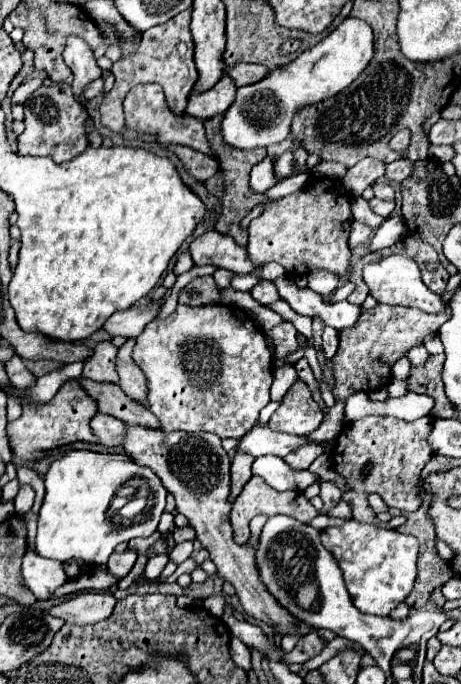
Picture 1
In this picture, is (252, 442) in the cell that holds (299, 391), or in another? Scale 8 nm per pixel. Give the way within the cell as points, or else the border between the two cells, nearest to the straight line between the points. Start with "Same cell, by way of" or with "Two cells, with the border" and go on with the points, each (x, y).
Two cells, with the border (267, 425), (272, 430), (275, 431), (287, 432), (288, 434), (293, 435), (302, 435), (303, 437), (309, 436)

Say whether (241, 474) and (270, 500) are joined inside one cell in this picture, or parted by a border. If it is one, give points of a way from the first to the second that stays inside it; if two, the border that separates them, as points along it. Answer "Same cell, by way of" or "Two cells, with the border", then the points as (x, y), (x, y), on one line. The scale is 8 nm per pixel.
Two cells, with the border (232, 503), (240, 495), (244, 484), (253, 475)

